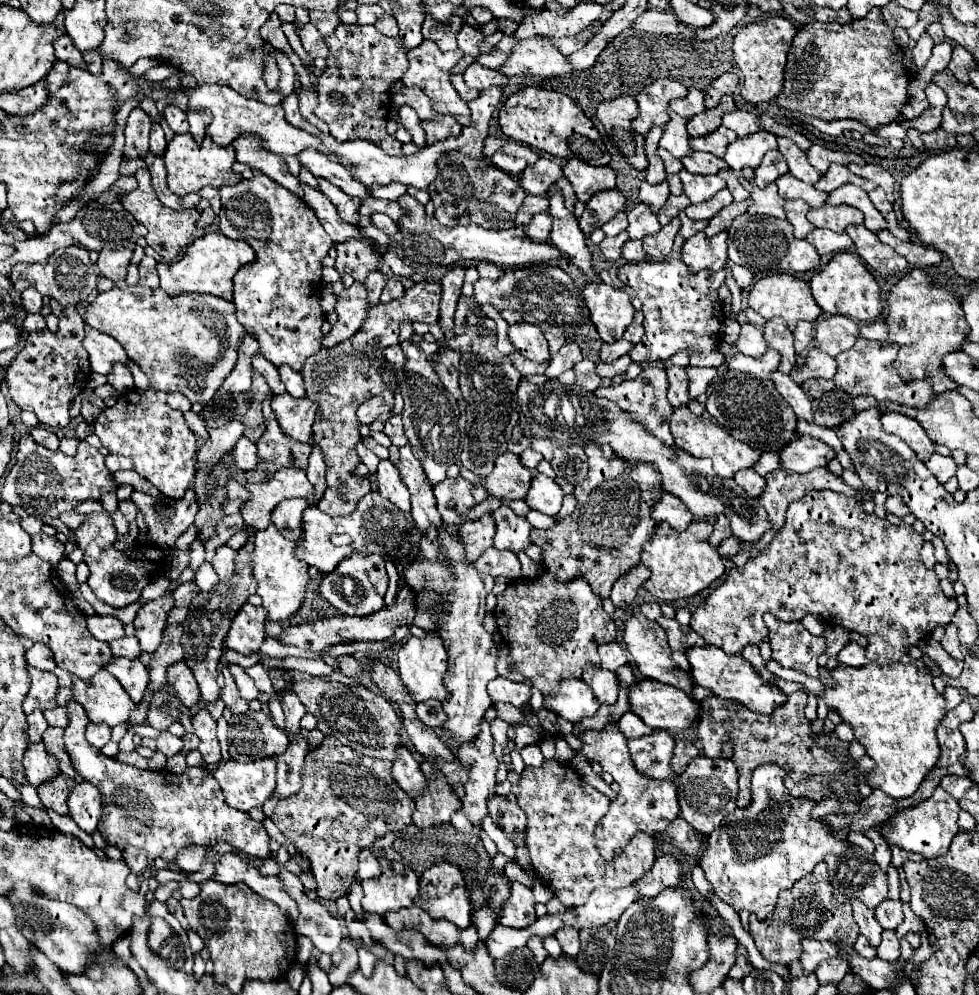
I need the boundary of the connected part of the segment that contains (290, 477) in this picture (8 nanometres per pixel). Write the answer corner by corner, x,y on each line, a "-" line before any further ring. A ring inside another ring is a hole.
284,468
274,474
268,482
246,484
252,498
242,506
242,518
256,530
266,530
274,508
286,498
308,498
314,494
314,486
306,478
306,470

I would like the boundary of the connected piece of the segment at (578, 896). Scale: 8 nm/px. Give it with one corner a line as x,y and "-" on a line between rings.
544,760
544,764
540,768
526,768
520,776
522,778
518,782
518,806
524,810
524,814
528,818
526,846
530,850
532,868
538,874
538,878
554,892
554,896
564,906
568,906
568,908
582,906
588,900
590,892
596,888
624,888
624,886
636,882
638,878
642,878
652,868
652,862
656,858
656,854
654,854
656,838
646,832
644,834
638,832
614,862
606,862
596,852
594,842
592,842
592,830
594,830
596,822
608,810
610,800
602,792
598,792
596,788
586,784
574,770
570,770
564,764
558,764
556,760

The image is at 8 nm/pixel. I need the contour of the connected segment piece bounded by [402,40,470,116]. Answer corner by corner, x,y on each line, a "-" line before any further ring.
424,40
420,46
416,46
416,48
412,48
412,50
408,52
410,66
408,66
406,74
402,76
402,82
404,82
406,86
418,86
424,94
428,94
440,114
468,116
468,114
470,114
468,104
460,98
460,94
456,92
456,88
454,88
452,82
450,82
450,70
452,70
452,66
454,66
460,58
464,58
464,52
462,52
462,50
442,52
434,42

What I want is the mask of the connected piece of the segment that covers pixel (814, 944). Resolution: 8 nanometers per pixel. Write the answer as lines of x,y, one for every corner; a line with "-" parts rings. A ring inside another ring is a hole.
804,938
802,942
802,966
806,970
806,974
814,972
816,966
822,962
822,960
832,960
832,958
838,958
838,960
848,960
842,950
834,944
834,942
818,942
818,940
812,940
812,938

